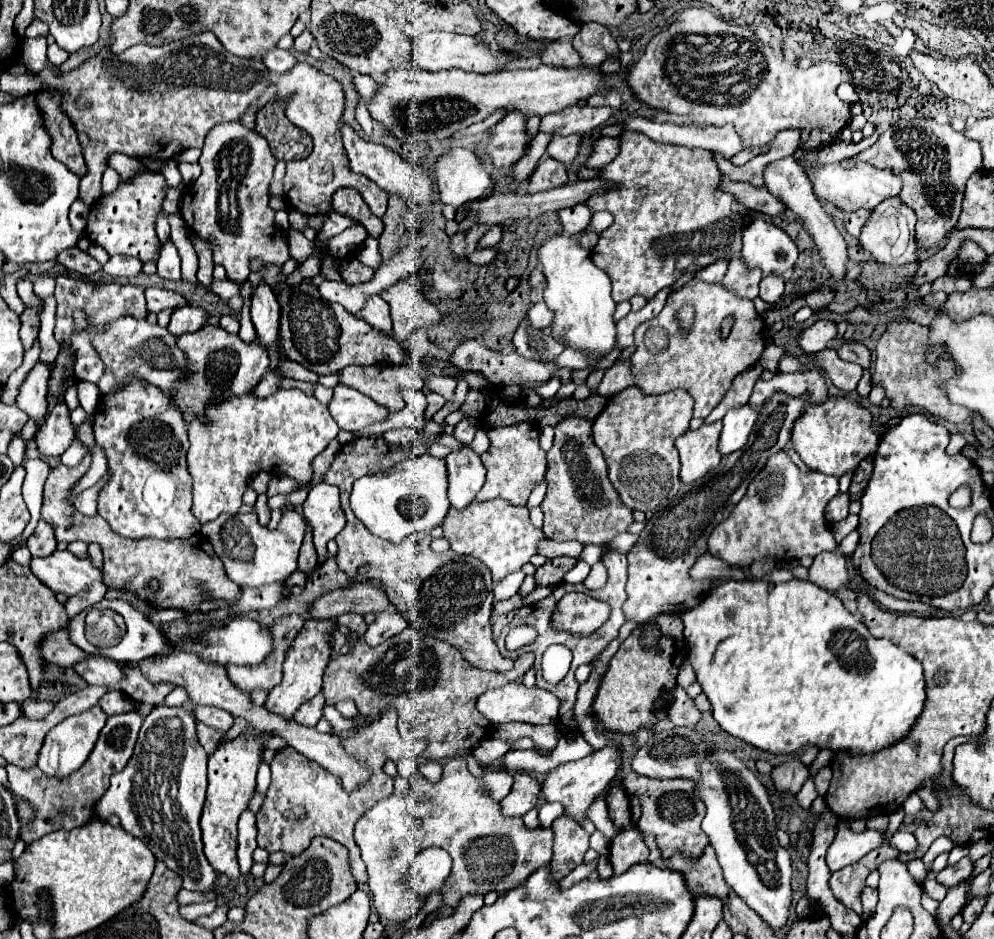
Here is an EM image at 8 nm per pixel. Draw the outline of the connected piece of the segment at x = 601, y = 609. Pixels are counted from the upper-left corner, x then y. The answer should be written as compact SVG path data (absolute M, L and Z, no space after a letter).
M570 592L558 602L550 618L550 624L558 632L590 636L608 620L608 612L610 612L608 604L594 600L586 594Z

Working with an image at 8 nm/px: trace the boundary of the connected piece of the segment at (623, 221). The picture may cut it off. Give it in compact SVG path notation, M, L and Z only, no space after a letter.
M626 130L620 136L620 154L600 170L600 178L614 182L614 188L606 196L588 200L586 206L592 206L594 212L612 212L614 224L600 234L590 260L610 276L614 302L630 300L636 294L650 300L682 274L740 254L742 228L734 220L734 200L720 192L722 174L708 150L660 144Z

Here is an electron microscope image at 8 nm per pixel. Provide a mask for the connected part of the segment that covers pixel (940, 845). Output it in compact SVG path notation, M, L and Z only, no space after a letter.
M940 836L940 840L936 840L936 842L930 846L930 850L922 856L922 862L924 862L924 866L926 866L926 874L930 872L932 860L934 860L938 854L942 854L942 852L950 852L950 850L952 850L952 844Z

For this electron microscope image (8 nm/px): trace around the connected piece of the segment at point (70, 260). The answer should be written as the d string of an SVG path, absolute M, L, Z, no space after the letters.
M72 248L72 250L64 250L58 256L58 262L64 264L68 270L78 272L82 276L92 276L96 272L102 270L102 264L98 264L92 256L88 256L86 252L82 252L80 248Z

